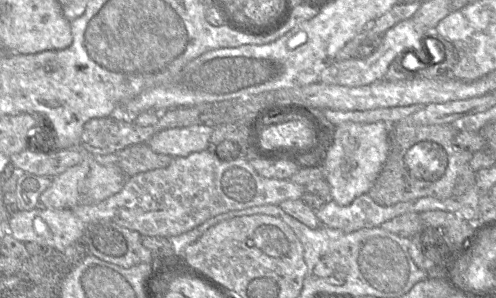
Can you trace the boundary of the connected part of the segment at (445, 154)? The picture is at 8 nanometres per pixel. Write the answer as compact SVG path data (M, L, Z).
M398 121L389 127L389 153L375 183L368 192L378 204L384 206L421 197L447 199L463 194L476 184L476 174L470 166L472 153L455 143L456 130L452 124L419 125L411 121Z

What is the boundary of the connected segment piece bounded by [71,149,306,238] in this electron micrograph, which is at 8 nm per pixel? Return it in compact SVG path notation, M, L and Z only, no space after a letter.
M206 149L184 157L173 157L173 161L165 168L149 170L128 177L120 192L100 202L77 204L71 210L85 223L107 220L137 231L142 236L170 238L185 233L216 215L252 206L279 205L285 200L301 199L305 192L305 186L295 184L290 180L265 178L259 175L245 158L225 161Z

